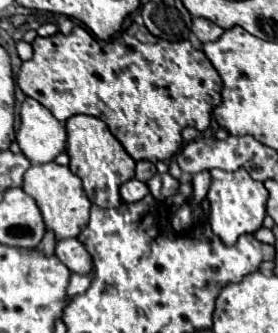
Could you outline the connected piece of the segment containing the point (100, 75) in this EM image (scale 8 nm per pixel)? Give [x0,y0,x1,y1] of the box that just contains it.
[17,24,221,162]

